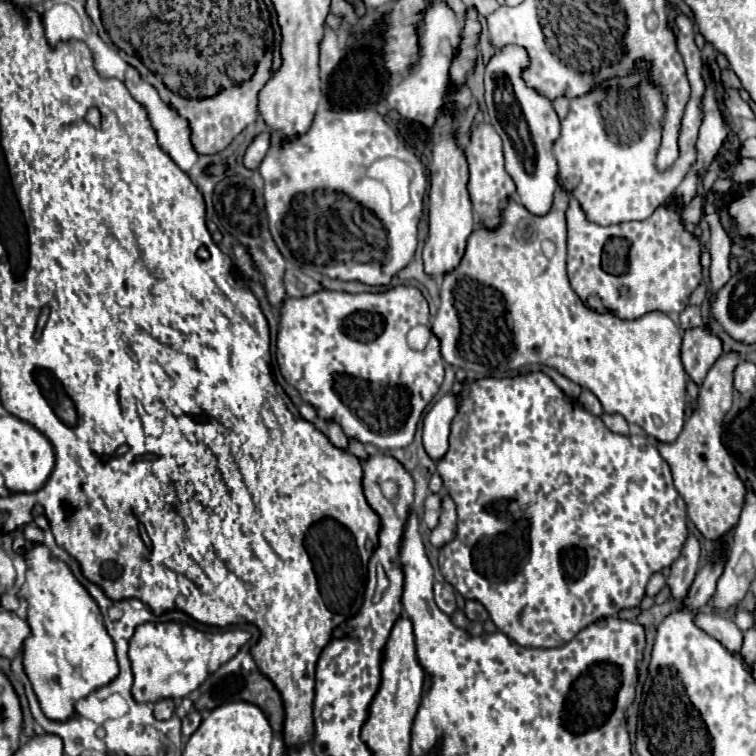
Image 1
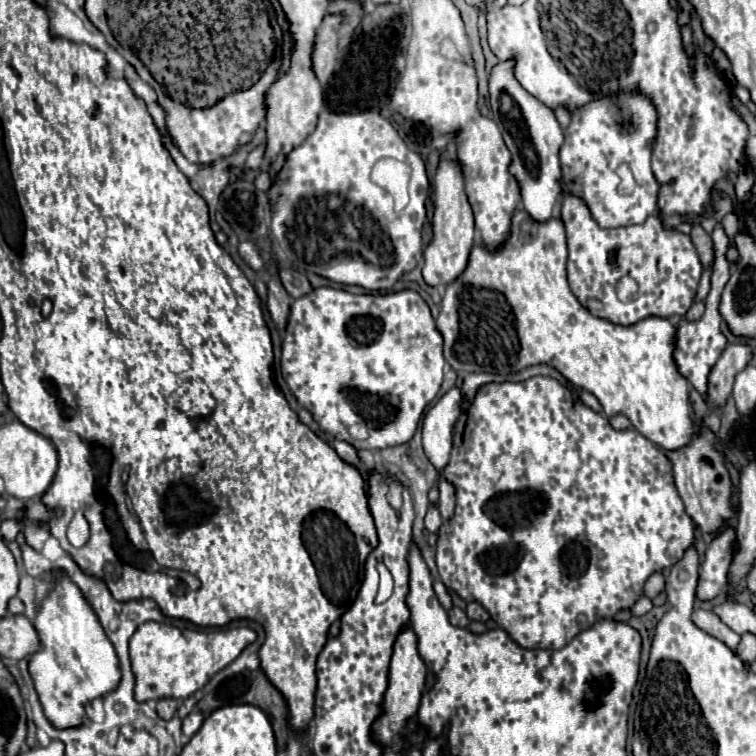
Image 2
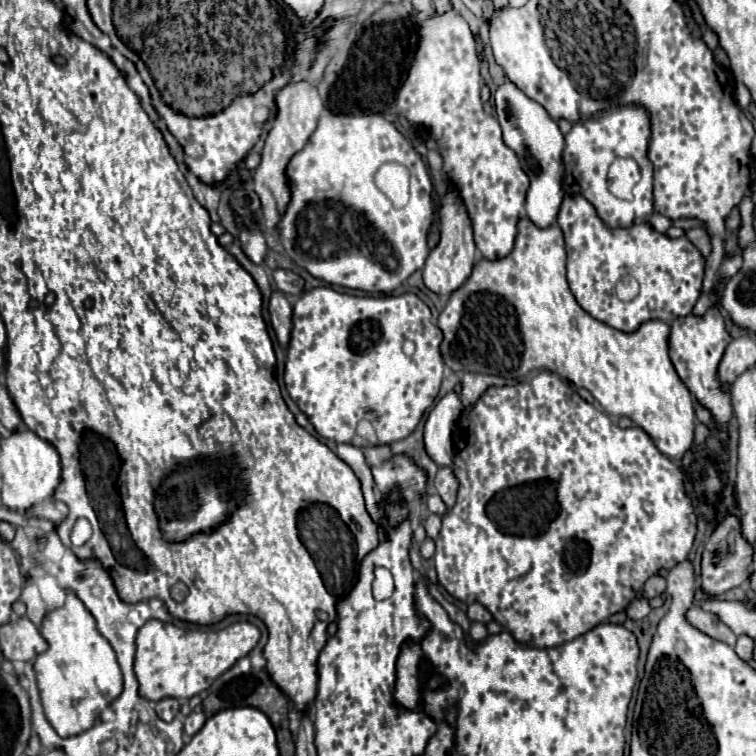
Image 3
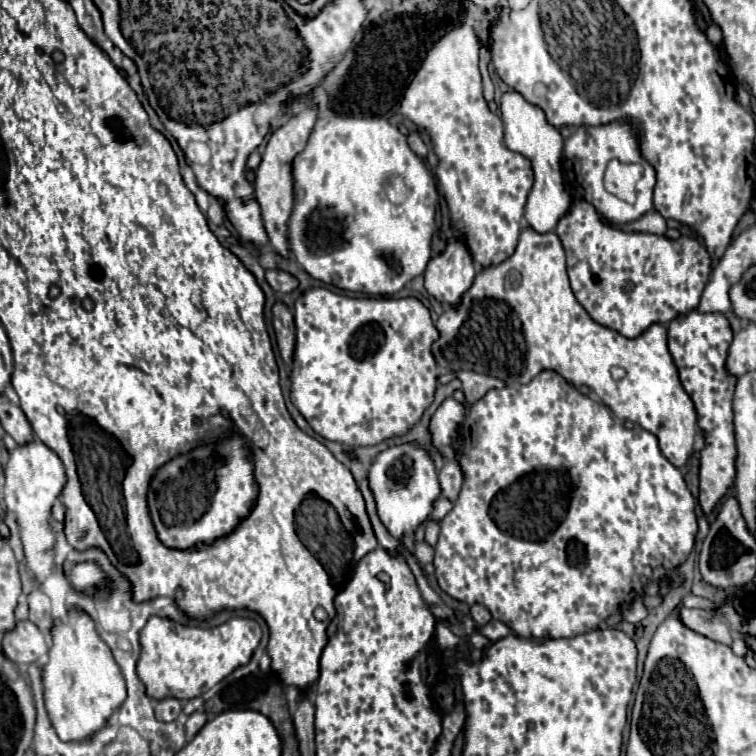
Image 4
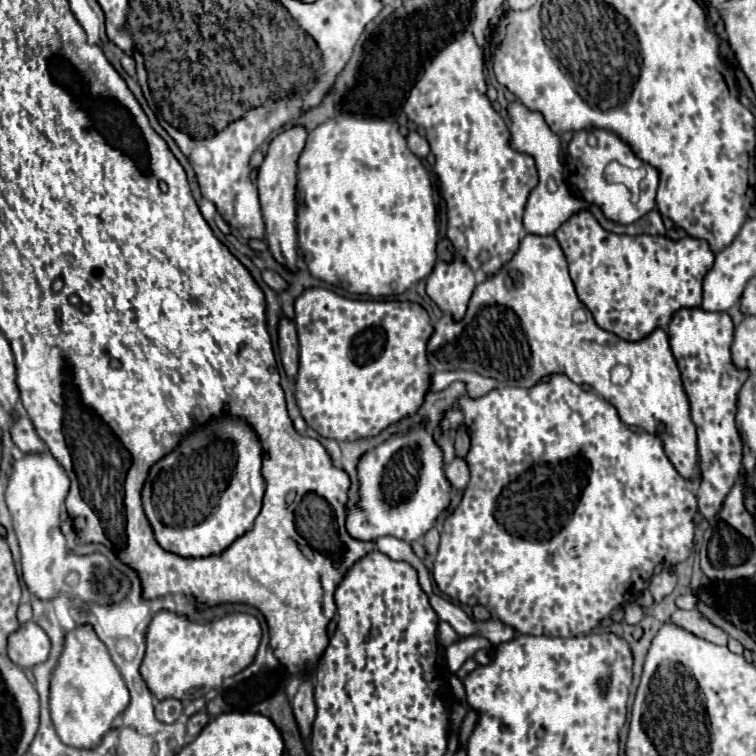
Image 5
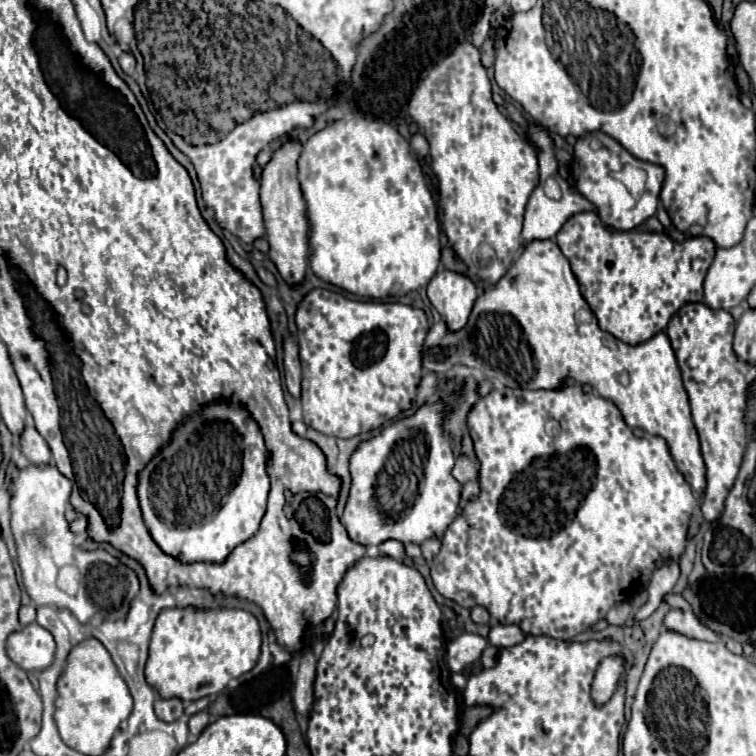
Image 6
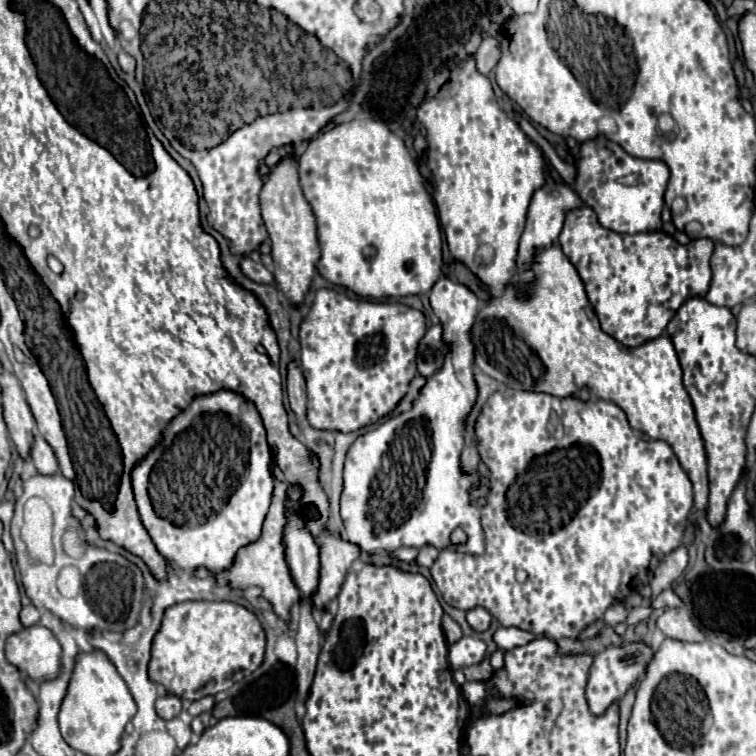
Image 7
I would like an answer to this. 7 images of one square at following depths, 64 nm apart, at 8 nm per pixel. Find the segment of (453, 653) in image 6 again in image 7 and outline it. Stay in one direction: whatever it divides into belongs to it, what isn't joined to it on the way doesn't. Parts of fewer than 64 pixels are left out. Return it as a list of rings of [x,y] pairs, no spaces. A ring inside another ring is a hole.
[[[462,636],[448,650],[448,662],[452,668],[476,666],[484,658],[486,658],[486,644],[480,638],[472,638],[472,636]]]

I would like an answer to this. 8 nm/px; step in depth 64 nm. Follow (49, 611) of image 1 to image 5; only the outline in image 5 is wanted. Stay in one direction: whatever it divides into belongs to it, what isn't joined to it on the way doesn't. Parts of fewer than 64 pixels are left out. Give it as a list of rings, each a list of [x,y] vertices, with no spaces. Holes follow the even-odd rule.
[[[88,626],[66,634],[64,652],[52,674],[50,684],[50,714],[60,740],[68,746],[92,750],[114,728],[114,720],[124,714],[130,704],[130,694],[112,662],[106,646]]]

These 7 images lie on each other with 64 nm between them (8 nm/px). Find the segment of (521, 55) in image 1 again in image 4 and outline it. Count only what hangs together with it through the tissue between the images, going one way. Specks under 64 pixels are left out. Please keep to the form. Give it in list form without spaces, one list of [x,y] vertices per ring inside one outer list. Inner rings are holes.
[[[518,92],[504,94],[500,110],[502,110],[502,120],[504,120],[504,142],[506,142],[506,146],[510,150],[526,156],[534,168],[534,186],[528,194],[526,212],[524,212],[526,224],[540,234],[552,232],[556,228],[556,224],[560,222],[560,218],[566,216],[570,206],[572,206],[572,198],[566,192],[564,178],[562,178],[564,140],[562,140],[560,132],[546,122],[544,112],[540,108],[528,104]]]

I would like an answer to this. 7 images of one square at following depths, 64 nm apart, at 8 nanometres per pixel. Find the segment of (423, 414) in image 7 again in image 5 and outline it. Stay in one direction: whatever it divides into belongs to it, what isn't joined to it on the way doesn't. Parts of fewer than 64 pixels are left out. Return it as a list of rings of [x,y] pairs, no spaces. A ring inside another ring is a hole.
[[[454,260],[450,264],[438,262],[432,270],[432,276],[426,280],[426,292],[430,300],[444,314],[452,314],[454,322],[462,322],[474,288],[474,272],[460,260]],[[420,422],[406,434],[394,434],[374,450],[364,452],[356,464],[360,498],[346,512],[348,534],[364,542],[376,542],[380,536],[396,536],[404,542],[424,538],[440,522],[444,510],[450,508],[452,484],[444,468],[442,448],[434,442],[426,422]]]

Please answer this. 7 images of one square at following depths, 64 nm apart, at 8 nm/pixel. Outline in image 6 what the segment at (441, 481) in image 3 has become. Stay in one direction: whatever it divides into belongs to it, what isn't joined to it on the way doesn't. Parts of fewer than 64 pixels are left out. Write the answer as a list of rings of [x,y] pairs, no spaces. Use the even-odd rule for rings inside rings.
[[[458,454],[456,458],[456,466],[452,470],[452,474],[456,476],[456,480],[460,480],[462,484],[468,480],[476,480],[478,478],[478,466],[472,458],[468,458],[466,454]]]

